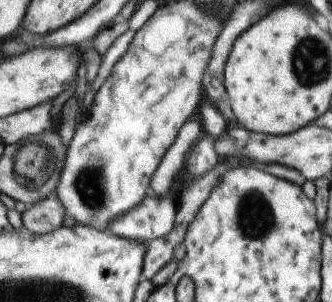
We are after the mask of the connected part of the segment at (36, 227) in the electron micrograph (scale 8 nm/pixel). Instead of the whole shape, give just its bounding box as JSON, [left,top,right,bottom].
[22,193,68,234]

